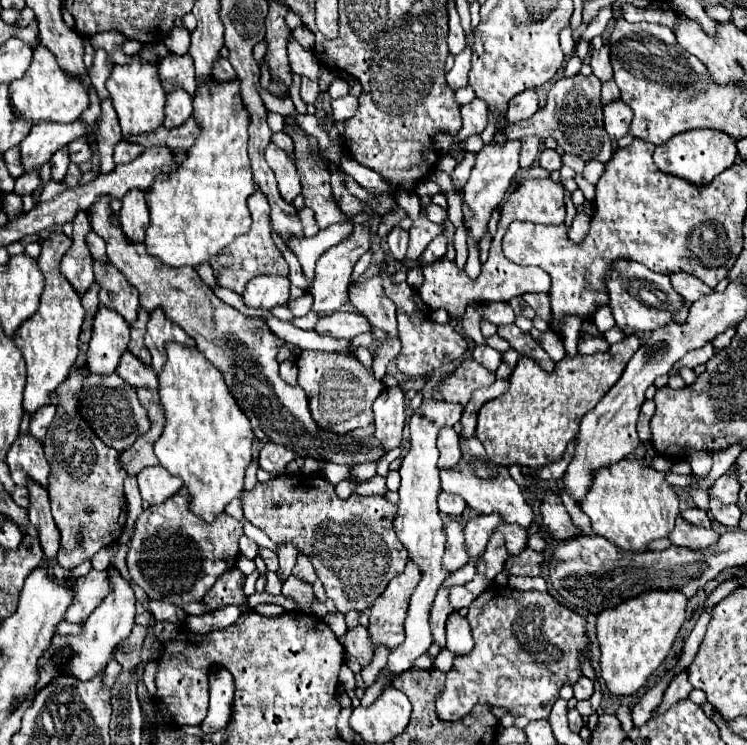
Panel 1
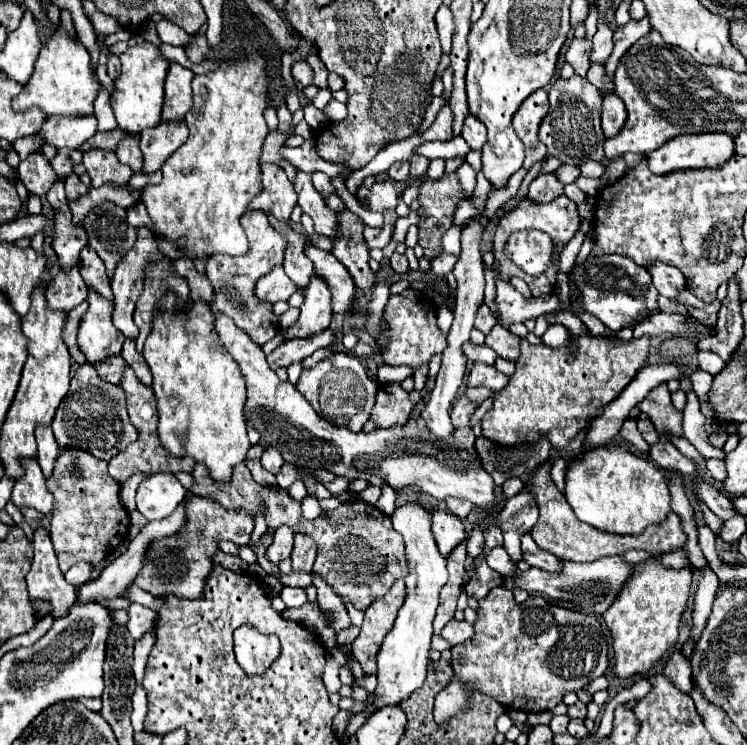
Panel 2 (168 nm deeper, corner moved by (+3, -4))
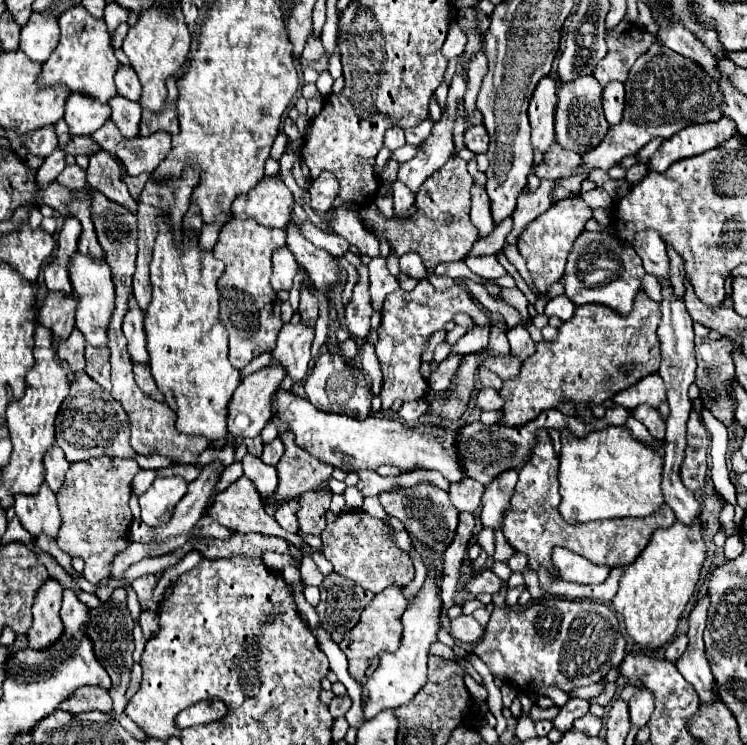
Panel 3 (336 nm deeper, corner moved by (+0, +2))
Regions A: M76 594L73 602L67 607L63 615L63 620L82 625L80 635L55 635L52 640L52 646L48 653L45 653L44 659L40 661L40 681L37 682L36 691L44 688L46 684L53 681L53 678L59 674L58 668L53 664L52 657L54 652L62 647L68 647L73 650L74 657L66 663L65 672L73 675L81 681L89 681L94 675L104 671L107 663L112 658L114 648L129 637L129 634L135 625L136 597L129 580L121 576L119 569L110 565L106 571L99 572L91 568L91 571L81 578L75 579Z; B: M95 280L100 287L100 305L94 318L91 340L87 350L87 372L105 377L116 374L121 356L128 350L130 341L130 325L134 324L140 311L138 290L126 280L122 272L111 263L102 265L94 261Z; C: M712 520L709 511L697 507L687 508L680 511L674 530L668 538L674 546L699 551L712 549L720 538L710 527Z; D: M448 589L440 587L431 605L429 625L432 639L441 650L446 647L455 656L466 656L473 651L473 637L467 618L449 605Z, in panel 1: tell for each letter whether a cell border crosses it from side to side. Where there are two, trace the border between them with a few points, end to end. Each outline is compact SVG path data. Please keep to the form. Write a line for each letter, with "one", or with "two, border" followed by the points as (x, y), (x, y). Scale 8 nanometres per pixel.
A: two, border (106, 571), (109, 585), (108, 593), (92, 610), (82, 625)
B: two, border (100, 305), (102, 304), (110, 309), (114, 309), (129, 325)
C: two, border (679, 515), (695, 525), (710, 527)
D: two, border (454, 611), (445, 620), (446, 646)

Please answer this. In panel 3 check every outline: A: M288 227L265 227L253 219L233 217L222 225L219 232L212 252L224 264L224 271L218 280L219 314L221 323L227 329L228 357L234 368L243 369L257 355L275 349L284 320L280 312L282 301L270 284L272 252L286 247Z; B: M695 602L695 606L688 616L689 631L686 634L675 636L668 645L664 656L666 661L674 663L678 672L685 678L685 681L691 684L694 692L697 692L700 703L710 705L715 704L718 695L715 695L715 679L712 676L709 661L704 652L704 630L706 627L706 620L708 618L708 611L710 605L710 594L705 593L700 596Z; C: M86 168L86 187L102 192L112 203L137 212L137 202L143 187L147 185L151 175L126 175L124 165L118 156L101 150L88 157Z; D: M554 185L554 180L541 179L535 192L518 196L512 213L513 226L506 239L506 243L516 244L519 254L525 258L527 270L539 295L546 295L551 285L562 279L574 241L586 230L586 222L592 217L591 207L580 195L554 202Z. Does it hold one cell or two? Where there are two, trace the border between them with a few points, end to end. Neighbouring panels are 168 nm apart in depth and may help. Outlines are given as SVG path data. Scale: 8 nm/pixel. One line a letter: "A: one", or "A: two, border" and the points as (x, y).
A: one
B: two, border (686, 634), (686, 648), (675, 663)
C: two, border (125, 174), (123, 180), (135, 201)
D: two, border (554, 202), (519, 233), (516, 243)

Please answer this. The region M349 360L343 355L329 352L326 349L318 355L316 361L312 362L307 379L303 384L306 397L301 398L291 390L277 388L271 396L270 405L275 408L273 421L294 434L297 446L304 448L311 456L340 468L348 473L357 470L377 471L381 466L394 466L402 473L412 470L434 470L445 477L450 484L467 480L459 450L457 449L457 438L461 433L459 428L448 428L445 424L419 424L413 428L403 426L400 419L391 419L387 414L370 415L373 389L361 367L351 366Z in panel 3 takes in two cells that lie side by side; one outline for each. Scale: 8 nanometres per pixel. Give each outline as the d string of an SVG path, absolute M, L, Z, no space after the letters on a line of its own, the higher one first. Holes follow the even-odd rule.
M323 349L316 361L312 362L303 388L306 398L315 408L332 414L349 416L354 420L365 420L370 416L374 392L361 367L356 368L351 365L343 355Z
M283 388L273 392L270 405L275 408L273 421L281 426L283 422L283 428L293 432L297 446L346 473L357 470L377 471L377 468L386 465L394 466L402 473L434 470L441 473L450 484L467 480L457 449L457 438L461 433L459 428L448 428L445 424L419 424L407 428L400 419L391 419L387 414L354 420L349 416L319 410L306 397L301 398L295 392Z

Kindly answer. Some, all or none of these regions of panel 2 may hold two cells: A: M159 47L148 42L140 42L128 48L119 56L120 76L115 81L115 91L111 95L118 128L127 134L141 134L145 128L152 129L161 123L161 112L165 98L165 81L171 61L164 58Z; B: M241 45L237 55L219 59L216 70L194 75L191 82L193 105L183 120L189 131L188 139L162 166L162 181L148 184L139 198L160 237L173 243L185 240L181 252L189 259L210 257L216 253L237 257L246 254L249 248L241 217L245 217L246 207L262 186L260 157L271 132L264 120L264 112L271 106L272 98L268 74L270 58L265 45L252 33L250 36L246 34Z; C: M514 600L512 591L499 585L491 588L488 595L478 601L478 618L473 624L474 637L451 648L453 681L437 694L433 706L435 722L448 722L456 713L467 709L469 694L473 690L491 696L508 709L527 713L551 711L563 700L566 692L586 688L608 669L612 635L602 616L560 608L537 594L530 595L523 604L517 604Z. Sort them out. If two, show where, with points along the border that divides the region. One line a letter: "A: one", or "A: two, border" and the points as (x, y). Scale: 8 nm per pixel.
A: one
B: one
C: one

